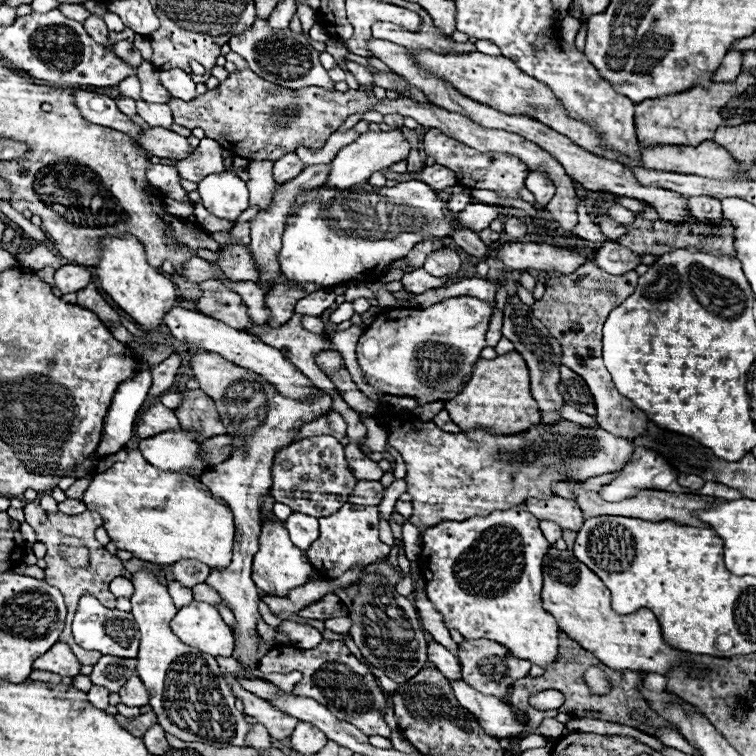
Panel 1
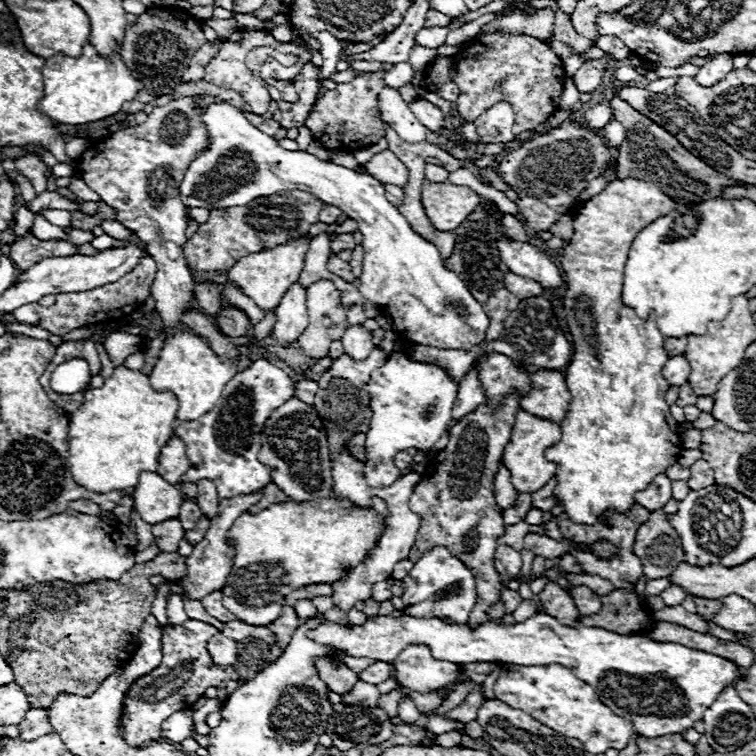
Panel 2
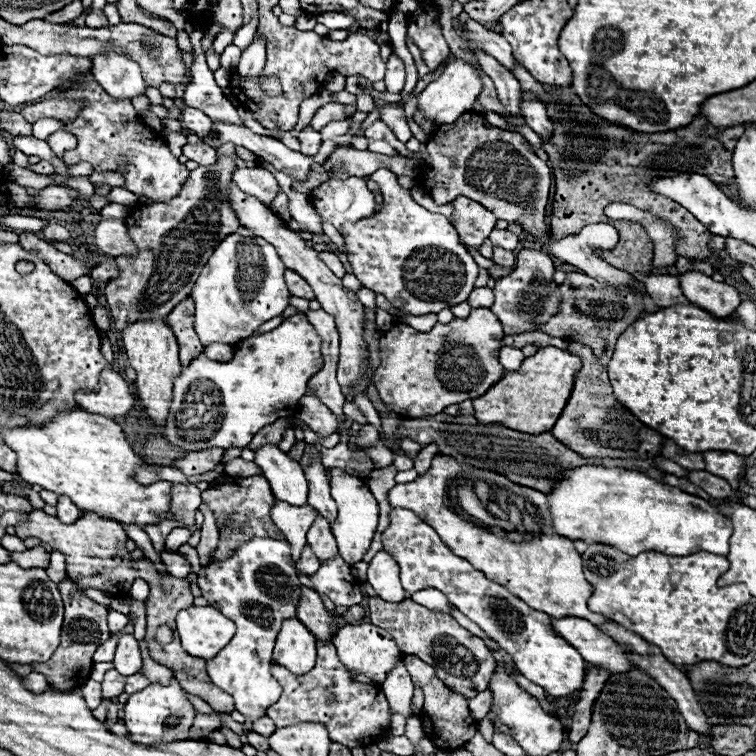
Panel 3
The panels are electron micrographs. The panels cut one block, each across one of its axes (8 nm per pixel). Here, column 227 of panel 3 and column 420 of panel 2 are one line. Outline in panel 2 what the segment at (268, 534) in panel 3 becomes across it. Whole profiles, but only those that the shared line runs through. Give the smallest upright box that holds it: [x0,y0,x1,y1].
[410,392,518,626]

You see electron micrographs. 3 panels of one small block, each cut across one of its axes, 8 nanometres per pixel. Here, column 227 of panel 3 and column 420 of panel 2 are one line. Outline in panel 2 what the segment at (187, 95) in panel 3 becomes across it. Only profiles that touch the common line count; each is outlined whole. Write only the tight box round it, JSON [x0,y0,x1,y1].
[410,100,444,132]

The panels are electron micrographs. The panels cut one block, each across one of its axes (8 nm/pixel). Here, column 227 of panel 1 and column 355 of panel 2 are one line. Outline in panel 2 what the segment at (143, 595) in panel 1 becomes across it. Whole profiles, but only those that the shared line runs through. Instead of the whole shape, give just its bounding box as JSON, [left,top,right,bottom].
[330,680,394,752]

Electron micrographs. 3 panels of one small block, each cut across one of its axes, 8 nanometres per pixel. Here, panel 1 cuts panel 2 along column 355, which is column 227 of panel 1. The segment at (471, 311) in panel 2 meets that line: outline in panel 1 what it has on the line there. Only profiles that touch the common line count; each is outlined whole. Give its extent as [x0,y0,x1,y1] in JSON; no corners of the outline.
[198,170,248,224]

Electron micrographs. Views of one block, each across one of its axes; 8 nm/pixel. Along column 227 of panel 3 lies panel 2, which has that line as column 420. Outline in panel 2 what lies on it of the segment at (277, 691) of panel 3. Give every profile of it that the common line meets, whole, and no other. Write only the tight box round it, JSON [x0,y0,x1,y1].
[392,548,476,692]

